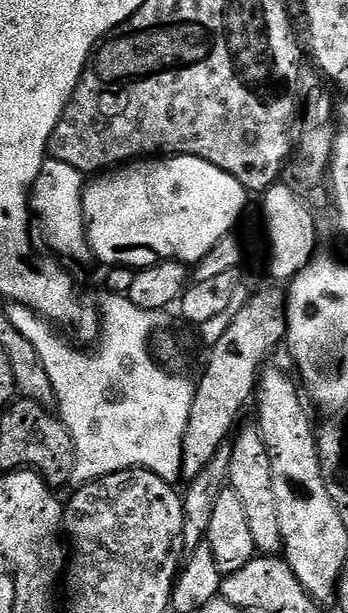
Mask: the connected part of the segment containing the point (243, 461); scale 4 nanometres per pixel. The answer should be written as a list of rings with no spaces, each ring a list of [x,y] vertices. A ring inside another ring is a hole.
[[[257,425],[244,426],[232,438],[228,486],[236,492],[236,496],[240,496],[240,504],[248,516],[248,532],[252,532],[255,551],[274,556],[282,550],[282,537],[280,516],[276,516],[276,492],[272,492],[272,460]]]

